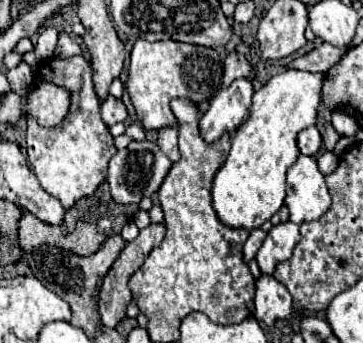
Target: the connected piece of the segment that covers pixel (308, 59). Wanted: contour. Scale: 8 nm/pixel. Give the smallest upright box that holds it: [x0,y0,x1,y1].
[285,43,347,71]

